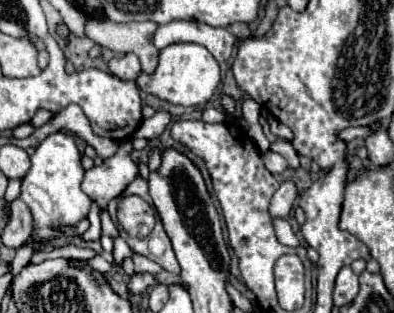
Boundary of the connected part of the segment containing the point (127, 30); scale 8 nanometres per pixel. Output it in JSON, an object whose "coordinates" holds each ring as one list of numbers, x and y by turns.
{"coordinates":[[86,19,86,35,94,43,116,53,136,53,146,73,156,65,156,47,152,43,156,29,154,21,114,23,110,19]]}

